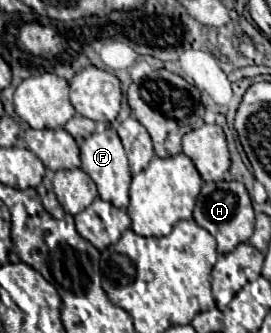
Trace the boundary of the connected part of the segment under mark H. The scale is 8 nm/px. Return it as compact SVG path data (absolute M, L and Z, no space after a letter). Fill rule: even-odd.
M221 180L221 182L205 184L199 198L197 198L193 218L201 228L205 228L217 240L219 254L231 252L237 244L247 242L253 234L253 224L255 224L253 206L251 206L251 198L247 194L247 188L237 180L231 180L231 182Z

